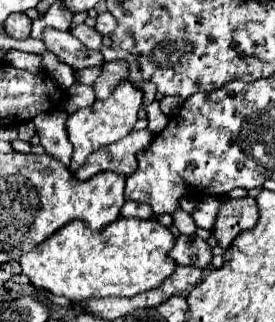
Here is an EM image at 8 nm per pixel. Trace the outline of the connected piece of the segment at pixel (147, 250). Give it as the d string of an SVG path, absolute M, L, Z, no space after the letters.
M117 218L101 232L91 232L83 222L75 220L41 242L35 250L23 254L19 262L33 286L49 290L55 296L65 296L69 302L107 296L131 298L151 288L159 288L165 278L175 272L177 264L169 256L173 246L175 236L155 218Z

